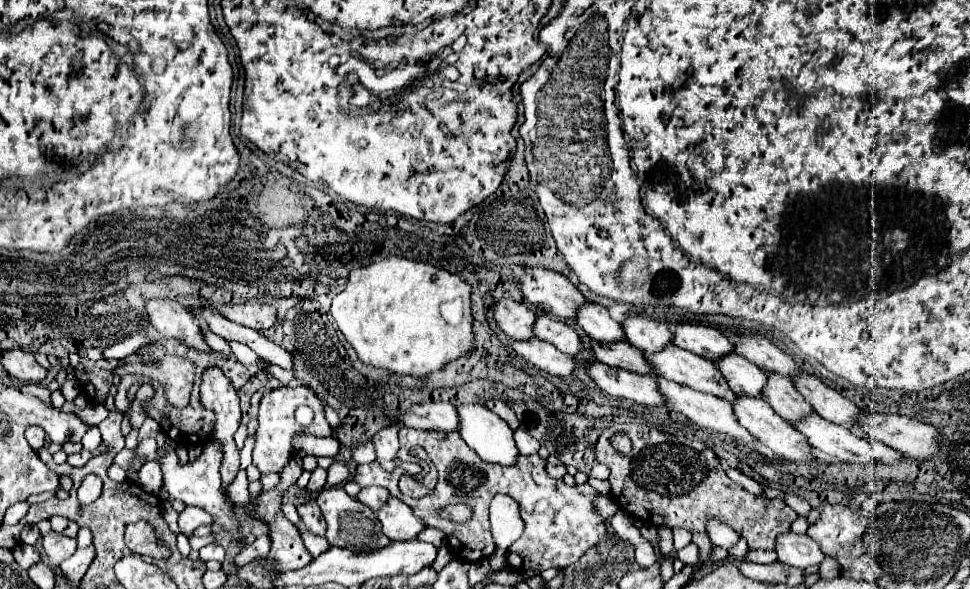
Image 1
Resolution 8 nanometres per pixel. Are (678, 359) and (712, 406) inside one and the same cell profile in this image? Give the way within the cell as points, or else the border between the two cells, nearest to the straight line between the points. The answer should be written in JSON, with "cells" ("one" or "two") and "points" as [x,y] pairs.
{"cells":"two","points":[[656,379],[664,378],[671,380],[671,382],[718,396],[732,403]]}

